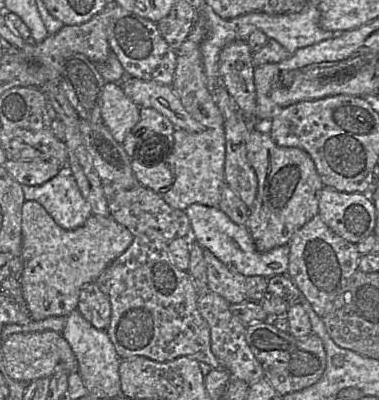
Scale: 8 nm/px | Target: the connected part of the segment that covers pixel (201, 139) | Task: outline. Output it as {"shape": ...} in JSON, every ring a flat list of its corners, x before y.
{"shape":[[224,128,205,129,199,133,175,129,173,139,171,151,168,144,168,156,161,158,159,163,144,160,145,157,140,153,132,159,131,167,137,181,158,193,174,209,184,211,193,203,217,207,221,200,223,186,226,184]]}

